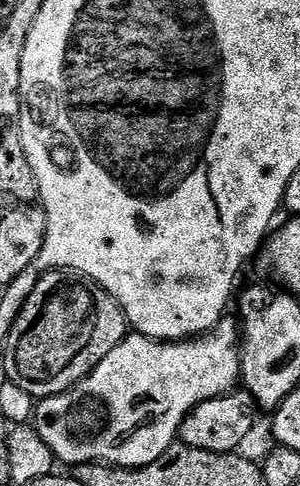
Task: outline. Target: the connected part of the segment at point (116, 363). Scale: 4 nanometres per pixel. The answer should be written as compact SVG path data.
M224 319L210 329L207 333L201 333L197 337L190 338L186 341L154 341L152 337L145 337L142 333L132 332L123 338L121 343L117 343L117 347L113 347L113 351L109 351L109 355L105 355L105 359L101 359L101 363L97 363L97 367L89 375L85 375L85 379L78 381L73 387L69 387L63 393L58 393L52 397L44 397L34 406L33 427L37 431L37 435L41 435L41 439L45 439L45 443L49 447L49 451L53 451L56 462L63 461L68 467L77 465L88 465L89 463L99 463L100 465L116 465L122 469L136 469L137 467L145 467L149 463L153 463L165 453L169 451L171 445L176 444L179 436L179 428L181 423L196 409L201 403L205 403L209 399L217 396L217 391L227 391L232 388L234 381L238 382L241 377L241 329L238 324L230 325L230 320Z

